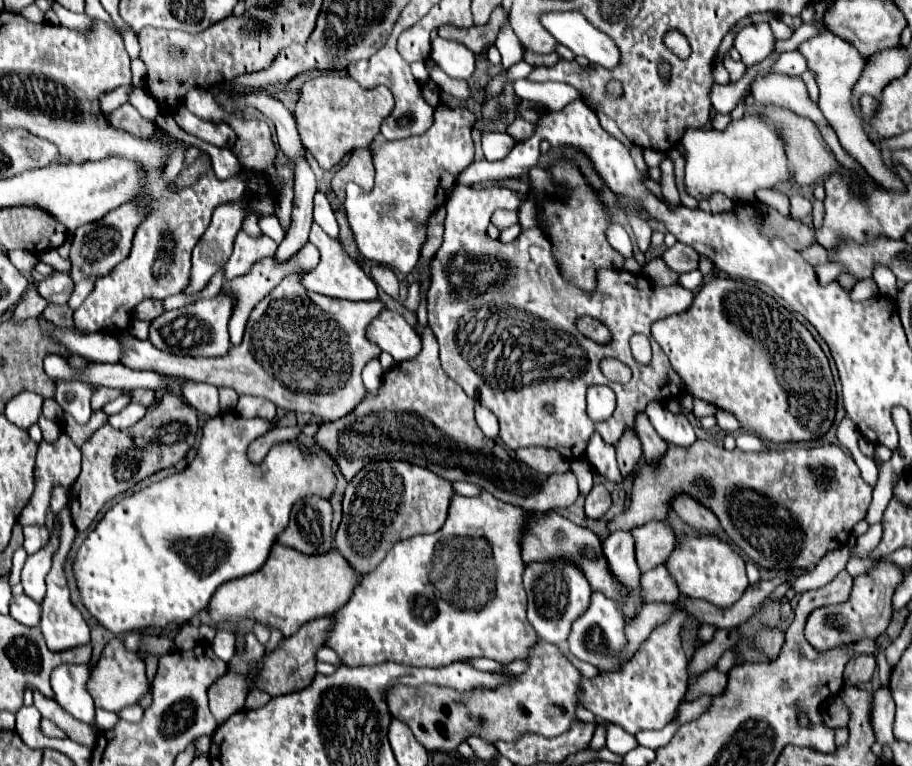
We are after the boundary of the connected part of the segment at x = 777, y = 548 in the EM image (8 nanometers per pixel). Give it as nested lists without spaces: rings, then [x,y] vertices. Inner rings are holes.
[[[697,440],[687,450],[669,444],[667,454],[657,466],[651,468],[649,464],[643,464],[633,480],[631,506],[609,524],[609,530],[631,530],[651,520],[663,520],[671,510],[671,498],[681,492],[707,506],[719,518],[721,528],[727,532],[727,536],[755,564],[769,570],[793,570],[813,568],[827,552],[839,550],[847,544],[853,526],[867,514],[873,488],[861,478],[855,460],[835,444],[765,452],[741,452],[739,448],[729,452],[707,440]]]

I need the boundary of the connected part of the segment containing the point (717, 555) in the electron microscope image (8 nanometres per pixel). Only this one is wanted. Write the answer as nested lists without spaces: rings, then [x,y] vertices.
[[[687,534],[683,540],[677,540],[675,550],[665,562],[665,568],[677,582],[679,594],[707,600],[717,608],[733,606],[749,586],[743,556],[715,534]]]

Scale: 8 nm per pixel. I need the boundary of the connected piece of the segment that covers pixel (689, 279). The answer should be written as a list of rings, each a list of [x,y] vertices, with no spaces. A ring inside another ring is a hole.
[[[693,270],[689,273],[680,274],[678,279],[678,283],[681,286],[691,291],[697,290],[701,282],[703,282],[703,276],[701,276],[701,272],[699,272],[699,270]]]

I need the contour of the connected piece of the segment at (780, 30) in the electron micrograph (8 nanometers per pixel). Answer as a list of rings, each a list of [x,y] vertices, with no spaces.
[[[771,18],[771,20],[769,20],[769,26],[771,26],[773,34],[775,34],[779,40],[787,40],[787,38],[793,34],[793,30],[791,30],[789,26],[785,26],[779,18]]]

